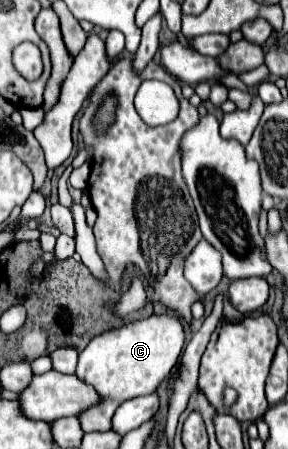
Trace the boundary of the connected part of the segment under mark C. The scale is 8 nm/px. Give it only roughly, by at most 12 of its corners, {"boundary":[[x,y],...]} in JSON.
{"boundary":[[153,314],[93,338],[75,374],[103,404],[77,414],[111,430],[129,398],[179,362],[183,324]]}

